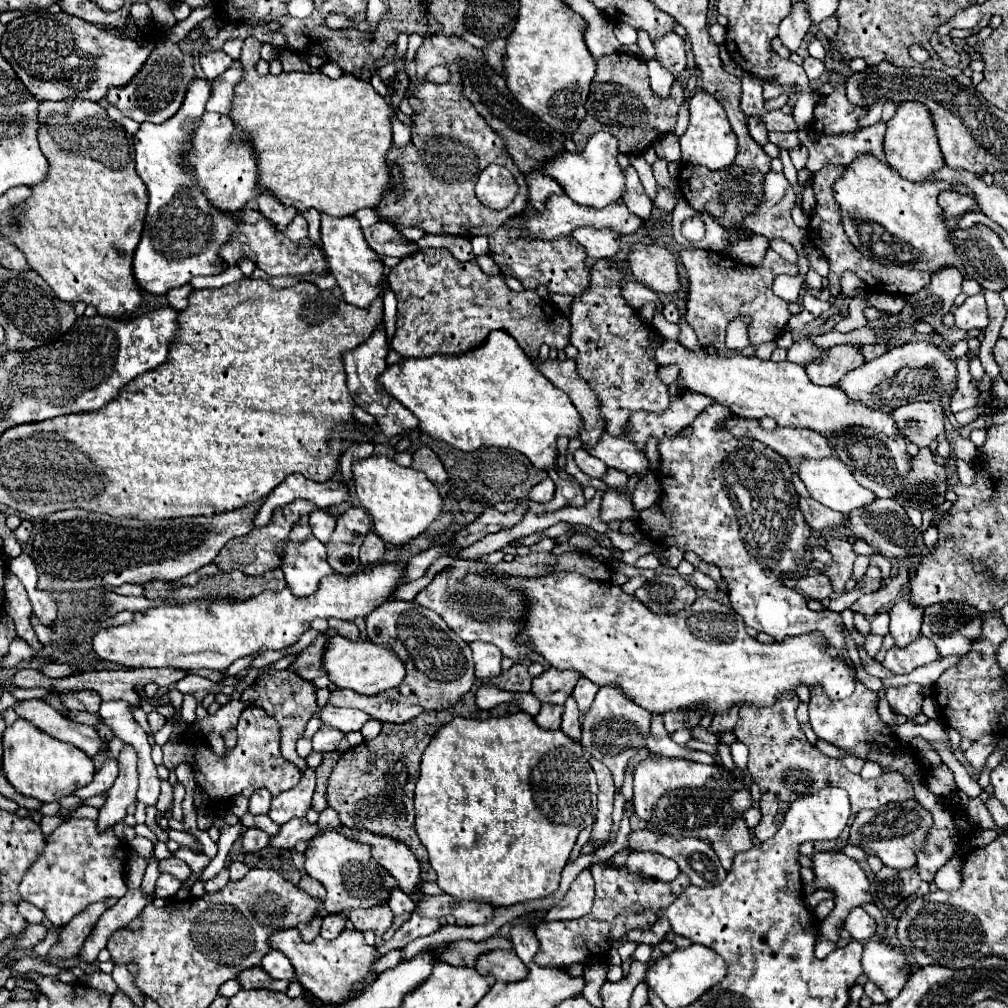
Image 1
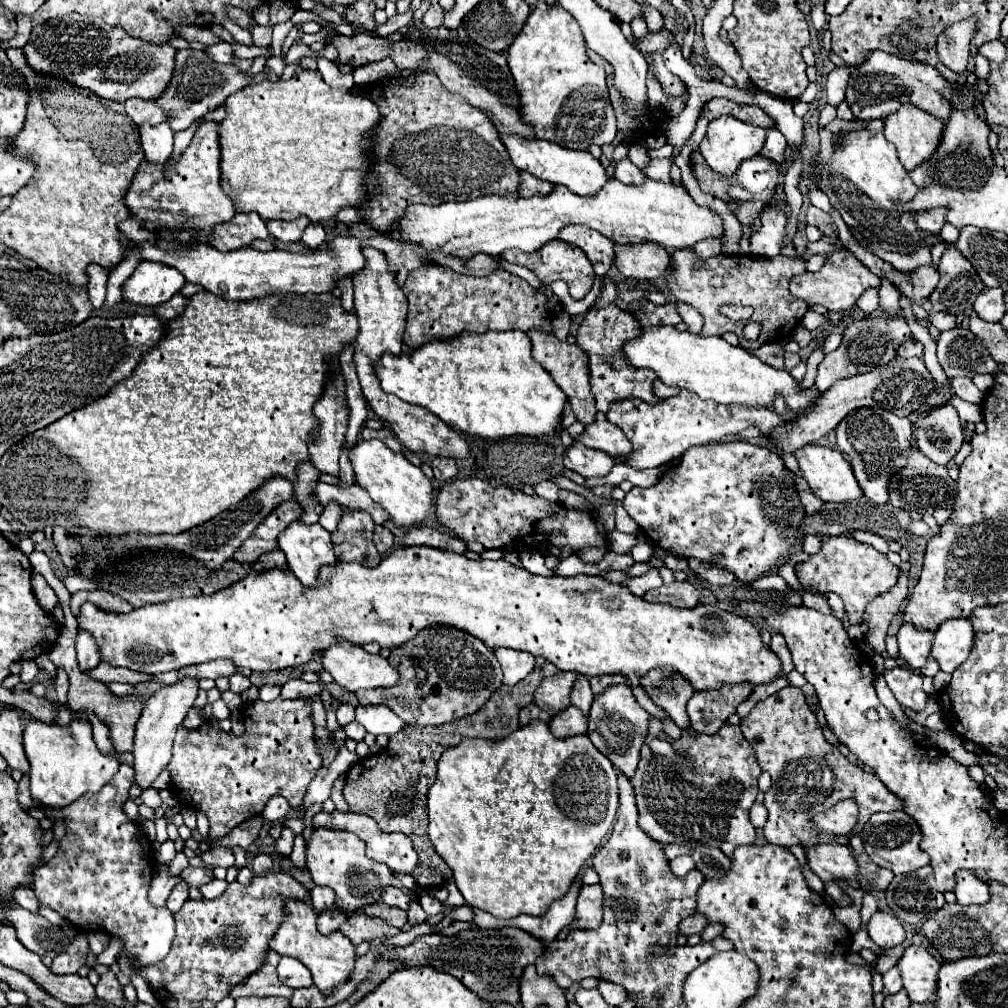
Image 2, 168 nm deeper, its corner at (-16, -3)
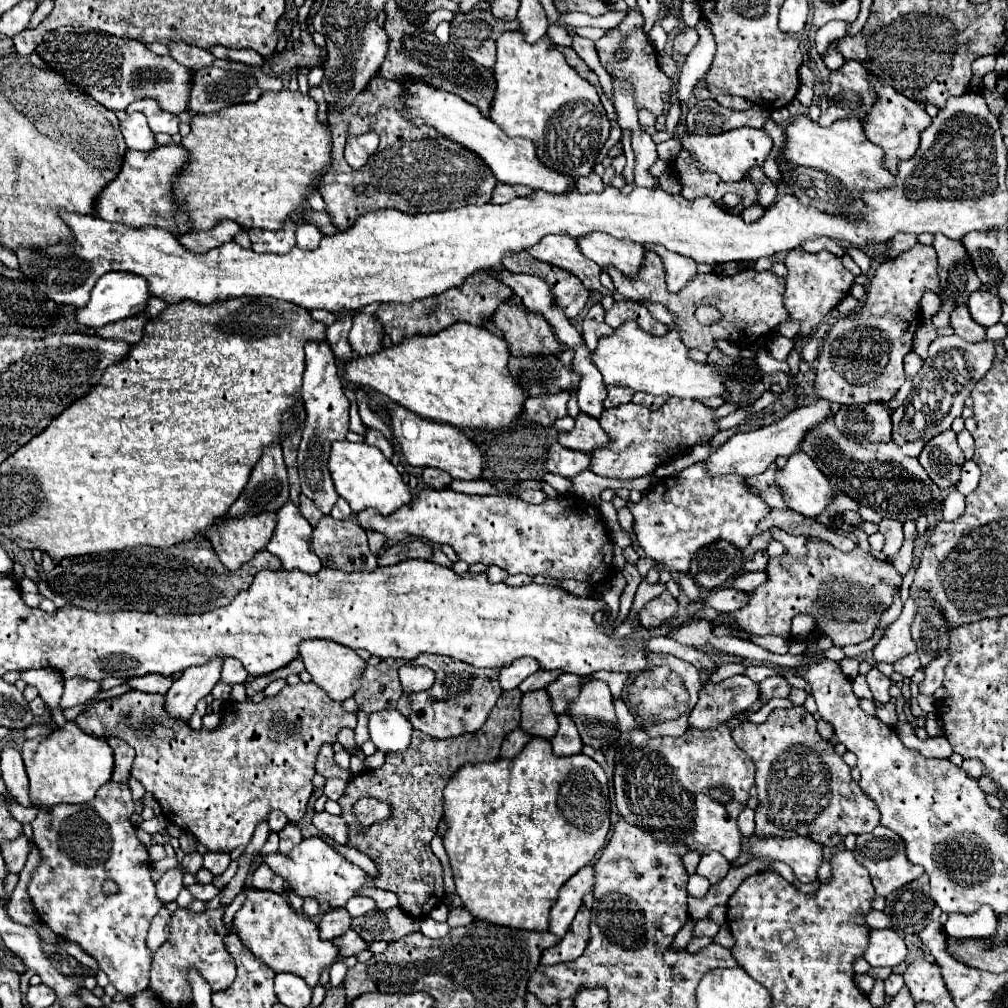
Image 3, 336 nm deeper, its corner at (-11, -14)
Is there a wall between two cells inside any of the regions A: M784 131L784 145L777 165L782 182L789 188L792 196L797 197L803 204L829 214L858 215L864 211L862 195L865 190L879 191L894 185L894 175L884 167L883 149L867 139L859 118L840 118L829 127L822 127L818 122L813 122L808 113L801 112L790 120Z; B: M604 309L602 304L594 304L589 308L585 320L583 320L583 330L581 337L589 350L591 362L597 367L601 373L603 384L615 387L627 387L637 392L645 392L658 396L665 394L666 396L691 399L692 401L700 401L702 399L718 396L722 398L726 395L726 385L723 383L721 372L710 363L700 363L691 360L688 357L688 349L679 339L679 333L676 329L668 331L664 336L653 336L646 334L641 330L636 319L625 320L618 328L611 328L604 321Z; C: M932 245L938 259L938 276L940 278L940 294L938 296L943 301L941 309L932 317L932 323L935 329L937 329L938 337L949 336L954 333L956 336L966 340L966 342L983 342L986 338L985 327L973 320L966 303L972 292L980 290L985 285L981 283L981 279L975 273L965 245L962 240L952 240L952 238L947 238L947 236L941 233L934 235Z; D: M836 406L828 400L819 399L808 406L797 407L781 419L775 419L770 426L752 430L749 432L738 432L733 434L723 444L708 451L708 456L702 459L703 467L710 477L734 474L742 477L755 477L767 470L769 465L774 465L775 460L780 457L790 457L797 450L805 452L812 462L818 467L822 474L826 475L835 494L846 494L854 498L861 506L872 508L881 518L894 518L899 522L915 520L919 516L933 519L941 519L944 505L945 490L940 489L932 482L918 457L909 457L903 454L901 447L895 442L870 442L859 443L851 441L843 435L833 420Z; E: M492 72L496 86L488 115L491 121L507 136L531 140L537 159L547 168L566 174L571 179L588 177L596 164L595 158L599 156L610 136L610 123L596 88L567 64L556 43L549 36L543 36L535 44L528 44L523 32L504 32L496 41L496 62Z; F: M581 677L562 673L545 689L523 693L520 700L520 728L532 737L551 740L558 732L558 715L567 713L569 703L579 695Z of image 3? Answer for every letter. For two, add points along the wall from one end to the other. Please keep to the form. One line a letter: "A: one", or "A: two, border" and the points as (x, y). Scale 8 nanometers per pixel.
A: one
B: two, border (614, 329), (611, 333), (604, 334), (596, 342), (591, 352)
C: two, border (965, 304), (957, 305), (950, 312), (949, 325), (954, 332)
D: two, border (831, 417), (827, 417), (813, 425), (802, 439), (800, 448)
E: one
F: two, border (545, 689), (550, 699), (550, 707), (558, 714)

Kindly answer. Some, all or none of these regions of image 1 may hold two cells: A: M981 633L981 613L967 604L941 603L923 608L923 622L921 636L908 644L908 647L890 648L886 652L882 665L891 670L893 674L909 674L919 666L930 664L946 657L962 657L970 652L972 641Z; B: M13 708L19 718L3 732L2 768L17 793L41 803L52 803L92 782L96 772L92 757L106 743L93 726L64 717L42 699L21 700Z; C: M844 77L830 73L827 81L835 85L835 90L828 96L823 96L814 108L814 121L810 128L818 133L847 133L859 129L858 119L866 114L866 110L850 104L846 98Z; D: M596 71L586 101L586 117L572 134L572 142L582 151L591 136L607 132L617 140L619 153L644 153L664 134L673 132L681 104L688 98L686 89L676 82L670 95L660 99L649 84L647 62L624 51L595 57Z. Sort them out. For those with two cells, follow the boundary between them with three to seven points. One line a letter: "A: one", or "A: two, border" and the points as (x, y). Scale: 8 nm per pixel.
A: two, border (921, 635), (928, 638), (934, 644), (936, 655), (939, 658)
B: two, border (19, 718), (33, 723), (53, 738), (72, 743), (91, 757)
C: one
D: one

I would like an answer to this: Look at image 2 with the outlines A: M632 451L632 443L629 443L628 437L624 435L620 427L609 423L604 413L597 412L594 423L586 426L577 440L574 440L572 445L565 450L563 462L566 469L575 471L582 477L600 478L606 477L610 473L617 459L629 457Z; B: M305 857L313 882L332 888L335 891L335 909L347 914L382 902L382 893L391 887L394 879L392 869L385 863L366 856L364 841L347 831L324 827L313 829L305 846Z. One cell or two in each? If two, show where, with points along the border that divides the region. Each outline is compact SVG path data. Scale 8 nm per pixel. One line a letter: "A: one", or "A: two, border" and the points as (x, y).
A: two, border (577, 440), (580, 440), (586, 446), (602, 450), (615, 460)
B: one

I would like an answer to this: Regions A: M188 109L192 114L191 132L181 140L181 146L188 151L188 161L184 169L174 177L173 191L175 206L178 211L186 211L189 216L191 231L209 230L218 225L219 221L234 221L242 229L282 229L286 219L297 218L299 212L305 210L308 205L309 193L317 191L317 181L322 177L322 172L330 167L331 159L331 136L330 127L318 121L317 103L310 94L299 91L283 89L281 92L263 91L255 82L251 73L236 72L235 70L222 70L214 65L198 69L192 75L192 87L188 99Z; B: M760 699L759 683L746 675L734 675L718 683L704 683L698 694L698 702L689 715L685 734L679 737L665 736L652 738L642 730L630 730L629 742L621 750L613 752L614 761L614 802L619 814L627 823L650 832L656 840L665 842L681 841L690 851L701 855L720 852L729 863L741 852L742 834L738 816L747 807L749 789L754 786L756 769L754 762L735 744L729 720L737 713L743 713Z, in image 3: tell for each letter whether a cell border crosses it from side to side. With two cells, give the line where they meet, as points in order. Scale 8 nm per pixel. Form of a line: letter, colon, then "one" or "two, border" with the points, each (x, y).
A: two, border (264, 93), (254, 101), (230, 104), (216, 111), (191, 113)
B: two, border (727, 721), (723, 721), (706, 731), (690, 727)

